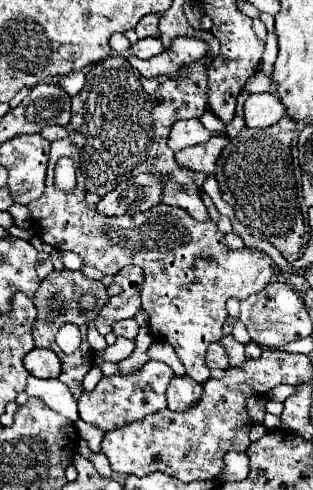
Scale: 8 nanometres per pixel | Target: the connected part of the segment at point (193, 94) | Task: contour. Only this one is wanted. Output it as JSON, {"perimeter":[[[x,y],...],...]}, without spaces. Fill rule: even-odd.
{"perimeter":[[[109,57],[89,69],[85,87],[73,97],[73,117],[65,127],[69,139],[79,149],[87,191],[103,197],[121,181],[139,173],[151,173],[164,182],[163,203],[185,209],[197,221],[209,219],[207,207],[193,183],[195,173],[181,171],[167,145],[167,135],[175,121],[201,117],[207,107],[207,71],[203,63],[205,59],[199,59],[179,79],[147,79],[133,71],[125,57]],[[164,173],[169,174],[167,180]]]}

